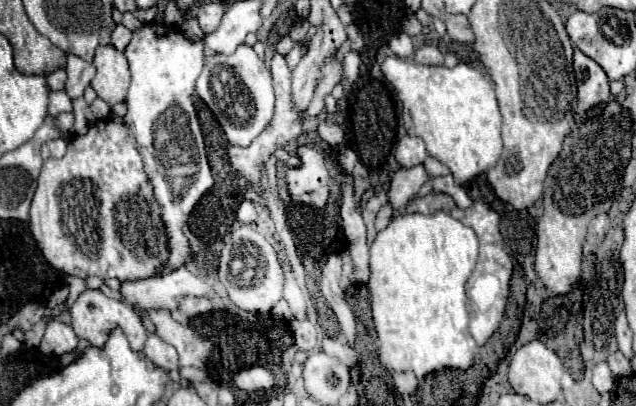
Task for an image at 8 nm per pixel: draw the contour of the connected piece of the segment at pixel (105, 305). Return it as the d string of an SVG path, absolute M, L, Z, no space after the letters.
M85 289L79 299L75 301L75 305L71 307L71 319L73 319L73 329L75 329L75 335L79 339L85 339L91 347L97 347L101 349L107 339L109 339L109 333L115 329L115 327L121 327L121 331L125 333L125 337L129 339L131 343L131 349L135 353L141 353L143 347L145 347L145 341L147 341L147 331L145 327L141 325L141 319L139 315L129 307L125 305L123 301L117 301L117 299L111 299L107 295L103 295L101 291L93 291L93 289Z

